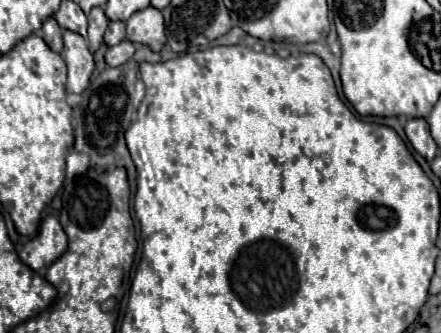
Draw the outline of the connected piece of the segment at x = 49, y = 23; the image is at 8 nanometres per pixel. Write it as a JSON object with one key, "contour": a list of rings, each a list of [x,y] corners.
{"contour":[[[48,18],[44,22],[44,26],[40,28],[38,32],[42,36],[42,40],[54,50],[54,52],[60,52],[62,50],[62,28],[58,26],[58,22],[54,18]]]}

